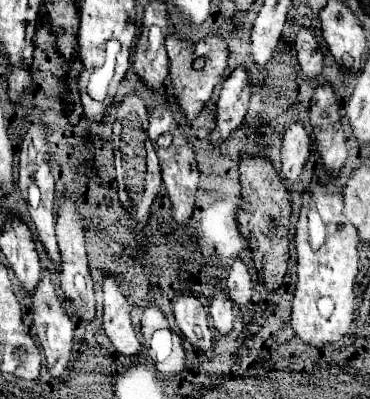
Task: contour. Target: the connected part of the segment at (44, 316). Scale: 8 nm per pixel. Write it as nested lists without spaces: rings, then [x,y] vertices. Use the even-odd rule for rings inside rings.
[[[44,272],[42,282],[38,284],[38,288],[34,292],[34,298],[32,298],[34,300],[32,314],[34,314],[34,328],[38,332],[38,340],[40,340],[40,346],[42,346],[42,354],[46,358],[46,368],[56,378],[56,376],[62,376],[64,374],[64,370],[68,368],[68,362],[70,362],[74,322],[66,314],[60,298],[54,294],[54,282],[52,280],[54,280],[54,272]]]

